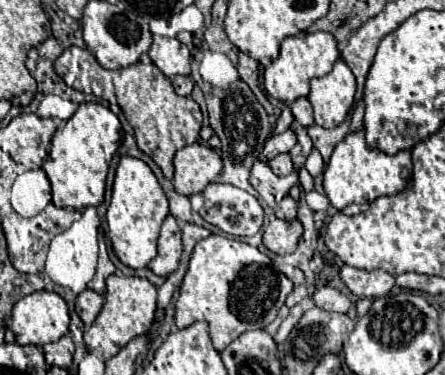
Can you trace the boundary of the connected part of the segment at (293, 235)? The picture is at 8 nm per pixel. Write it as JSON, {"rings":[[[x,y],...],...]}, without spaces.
{"rings":[[[272,218],[264,230],[264,246],[274,254],[290,254],[296,250],[302,236],[302,224],[294,220]]]}

